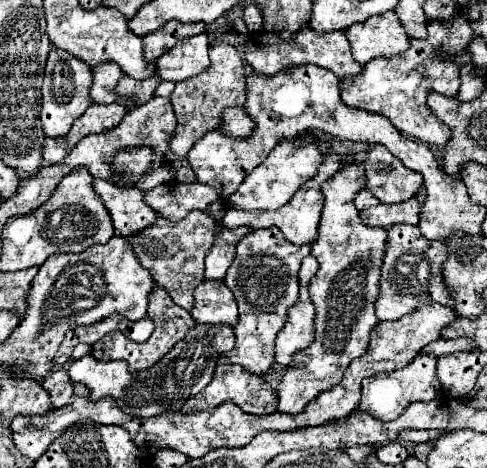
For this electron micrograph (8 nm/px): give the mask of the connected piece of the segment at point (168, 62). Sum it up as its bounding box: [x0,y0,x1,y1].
[157,33,209,81]

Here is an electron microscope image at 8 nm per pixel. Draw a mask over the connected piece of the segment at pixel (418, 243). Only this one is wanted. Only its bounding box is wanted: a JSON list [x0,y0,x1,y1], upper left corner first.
[375,225,453,321]

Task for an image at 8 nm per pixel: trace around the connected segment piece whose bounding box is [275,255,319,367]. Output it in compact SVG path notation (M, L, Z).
M307 255L299 269L299 301L289 309L287 323L277 335L275 361L283 367L291 365L291 355L295 355L295 351L307 349L315 339L315 305L309 297L309 281L315 277L317 269L317 259L313 255Z

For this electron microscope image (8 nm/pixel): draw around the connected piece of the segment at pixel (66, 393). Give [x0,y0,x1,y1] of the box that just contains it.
[41,369,73,407]

